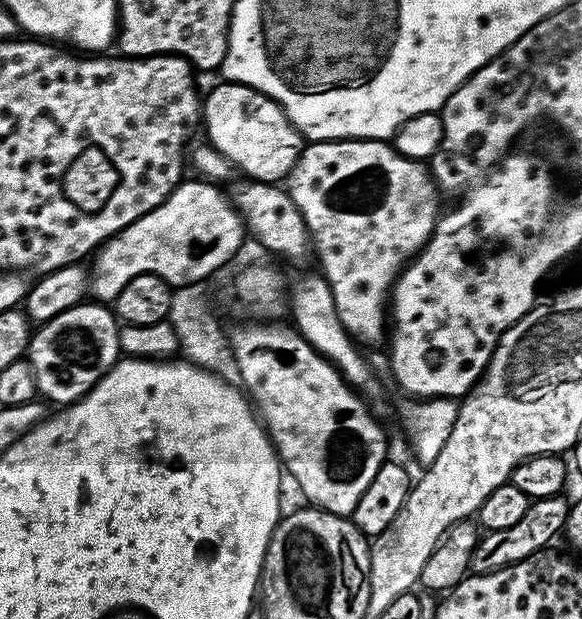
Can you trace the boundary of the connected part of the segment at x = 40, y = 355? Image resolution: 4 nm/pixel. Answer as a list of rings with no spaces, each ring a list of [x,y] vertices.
[[[82,301],[62,311],[52,324],[42,325],[29,341],[27,361],[37,381],[37,394],[57,404],[72,404],[85,397],[122,357],[119,322],[114,311]]]

